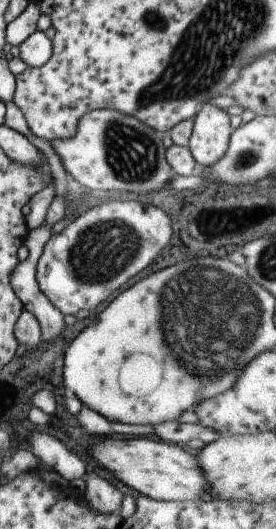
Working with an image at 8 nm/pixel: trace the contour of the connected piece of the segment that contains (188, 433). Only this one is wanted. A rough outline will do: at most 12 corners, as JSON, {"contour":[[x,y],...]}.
{"contour":[[177,420],[158,423],[153,431],[164,442],[186,445],[191,439],[208,444],[219,438],[201,424]]}

